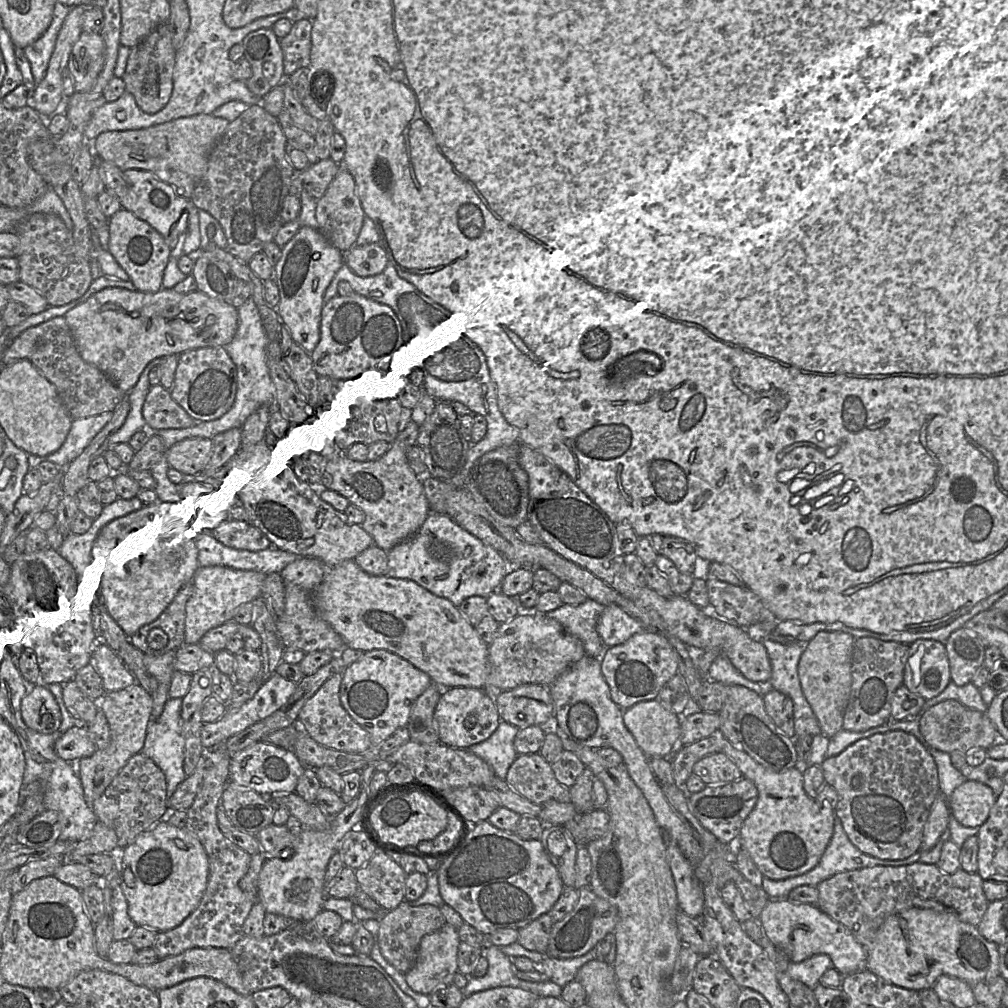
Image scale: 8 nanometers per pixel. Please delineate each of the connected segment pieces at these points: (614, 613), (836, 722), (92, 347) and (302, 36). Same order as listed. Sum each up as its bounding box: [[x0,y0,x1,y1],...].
[[597,605,645,647],[798,631,855,738],[65,288,238,395],[280,19,312,78]]

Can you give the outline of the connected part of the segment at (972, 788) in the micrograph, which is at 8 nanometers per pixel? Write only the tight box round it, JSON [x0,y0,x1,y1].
[948,780,998,827]

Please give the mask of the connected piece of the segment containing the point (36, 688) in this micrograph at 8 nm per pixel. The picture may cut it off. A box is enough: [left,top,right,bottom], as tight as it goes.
[20,683,62,734]

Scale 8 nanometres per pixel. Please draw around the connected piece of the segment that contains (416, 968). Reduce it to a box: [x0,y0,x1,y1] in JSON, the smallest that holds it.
[404,924,460,995]

